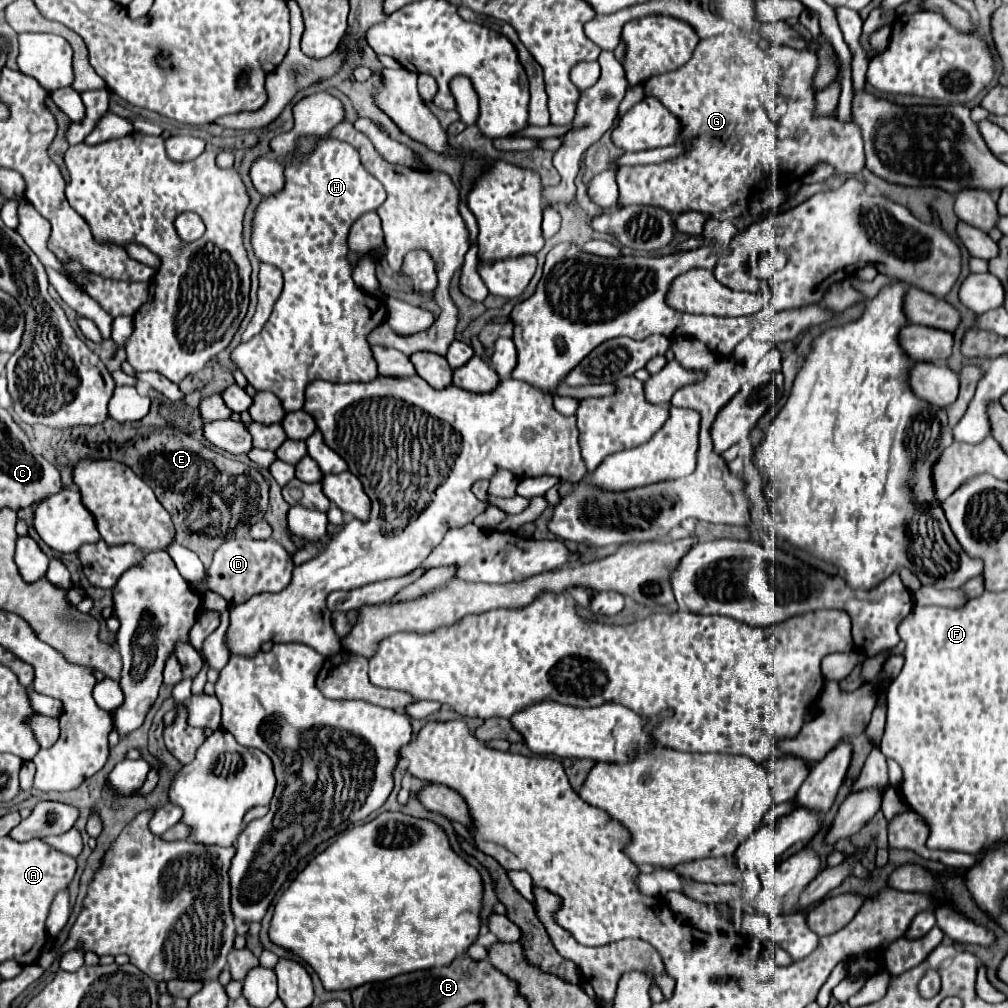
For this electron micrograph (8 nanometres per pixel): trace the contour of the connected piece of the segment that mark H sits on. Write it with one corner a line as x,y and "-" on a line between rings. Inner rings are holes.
331,137
319,139
309,159
303,163
289,163
285,167
285,177
285,189
277,195
265,197
257,207
253,221
253,251
259,261
271,263
283,271
283,293
277,299
263,331
251,341
241,343
233,351
233,361
257,391
275,393
283,409
289,413
303,407
305,387
313,379
325,379
331,383
365,383
377,377
377,365
373,361
367,335
385,321
387,309
383,299
357,289
351,279
351,265
347,261
347,235
351,225
363,213
375,211
385,201
381,183
365,171
359,153
353,151
349,143
-
371,305
377,305
377,309
371,311

